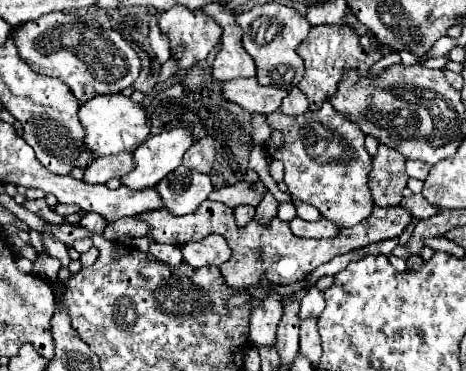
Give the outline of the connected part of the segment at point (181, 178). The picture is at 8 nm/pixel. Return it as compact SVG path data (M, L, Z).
M179 166L173 174L165 176L157 186L163 208L173 216L193 212L203 200L207 200L213 184L207 174L199 174L185 166Z

